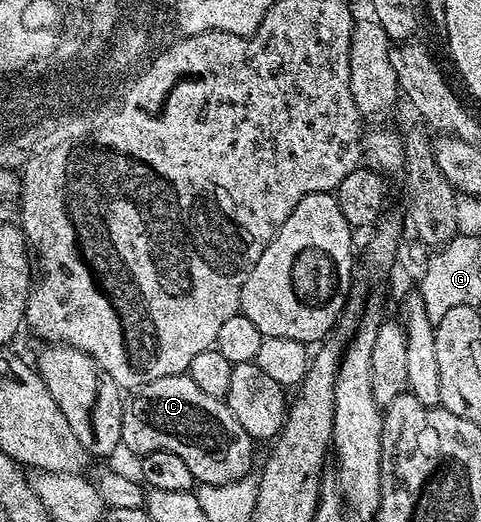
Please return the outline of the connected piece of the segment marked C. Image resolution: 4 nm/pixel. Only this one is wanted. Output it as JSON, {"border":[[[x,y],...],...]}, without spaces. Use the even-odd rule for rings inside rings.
{"border":[[[186,375],[178,377],[162,377],[142,386],[134,394],[135,397],[123,406],[122,444],[136,455],[153,451],[173,451],[193,471],[199,485],[228,485],[234,481],[242,481],[251,469],[251,445],[253,438],[237,423],[233,411],[227,406],[226,400],[218,401],[213,395],[205,395],[205,391],[197,388],[197,383]]]}

